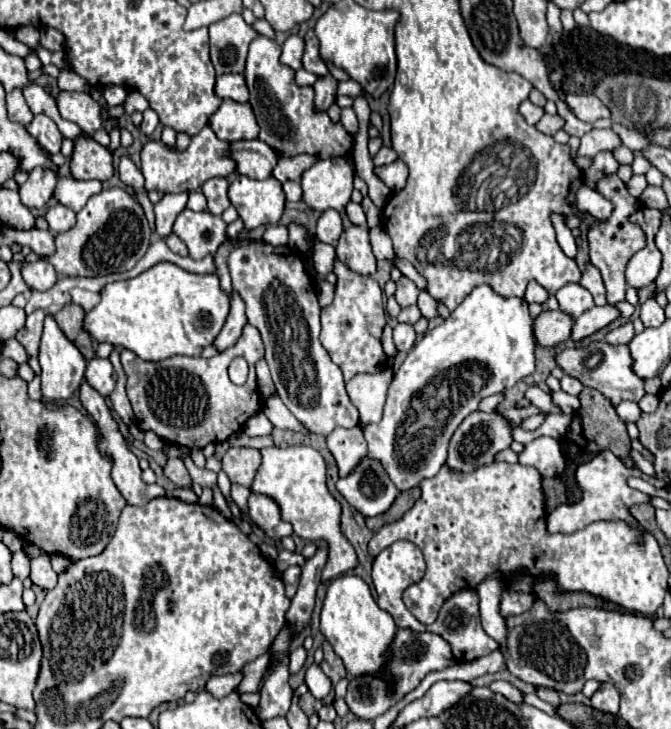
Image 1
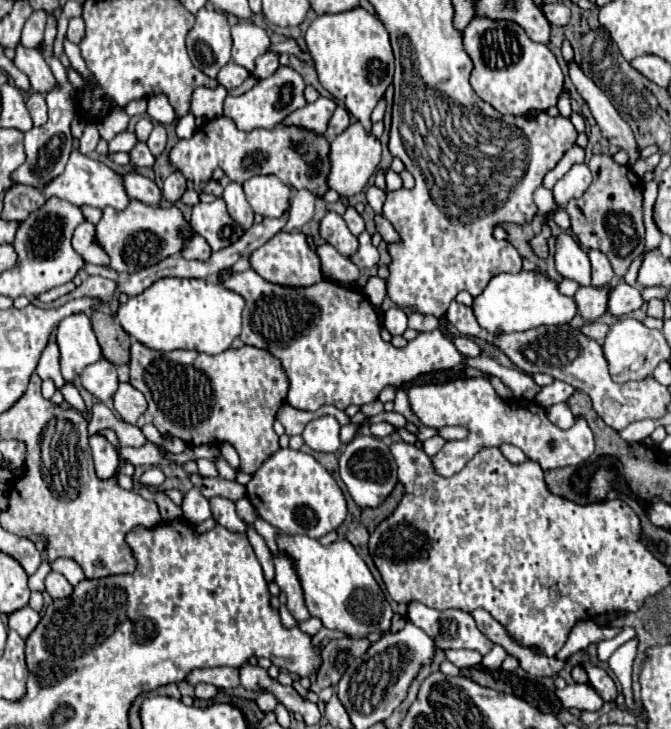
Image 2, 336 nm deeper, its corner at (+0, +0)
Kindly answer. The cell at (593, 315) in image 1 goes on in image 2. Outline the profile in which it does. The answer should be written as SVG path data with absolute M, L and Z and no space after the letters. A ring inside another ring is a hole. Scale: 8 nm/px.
M616 279L610 287L610 295L608 295L608 313L614 317L626 317L632 311L642 307L642 297L640 297L640 289L626 285L622 279Z

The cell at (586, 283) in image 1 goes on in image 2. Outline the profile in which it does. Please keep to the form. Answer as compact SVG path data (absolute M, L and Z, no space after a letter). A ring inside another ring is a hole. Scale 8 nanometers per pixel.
M590 249L588 251L588 257L590 257L590 263L592 263L592 287L604 287L610 283L610 279L614 277L614 271L610 267L610 261L604 253L596 251L596 249Z

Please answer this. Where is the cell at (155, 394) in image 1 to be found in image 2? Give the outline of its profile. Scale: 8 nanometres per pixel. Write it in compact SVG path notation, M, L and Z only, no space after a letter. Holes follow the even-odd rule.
M136 339L130 347L130 385L144 393L148 409L140 415L138 427L152 423L160 433L170 433L172 437L182 439L188 447L198 445L218 445L230 443L240 455L240 471L256 473L260 463L272 453L278 451L278 435L274 431L274 419L278 407L286 401L288 395L288 375L278 357L268 349L244 345L240 349L226 349L220 355L204 355L198 351L170 351L160 353L144 347Z

